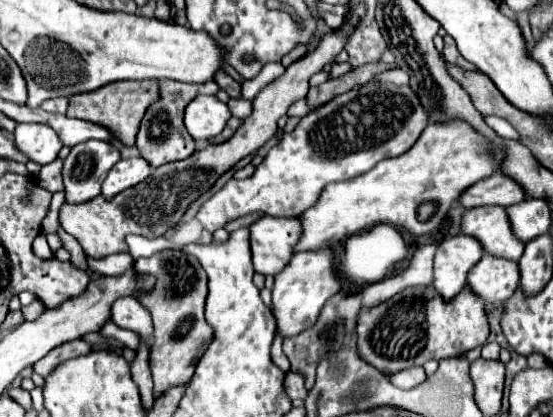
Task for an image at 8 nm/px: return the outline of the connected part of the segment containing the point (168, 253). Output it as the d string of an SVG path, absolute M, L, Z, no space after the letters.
M165 249L153 257L141 257L133 263L137 275L151 273L155 277L153 291L139 293L137 299L153 317L153 347L149 353L149 367L153 375L153 397L169 391L169 387L187 385L193 377L195 363L207 349L213 329L205 321L205 297L207 297L207 275L201 263L185 253L175 249Z

